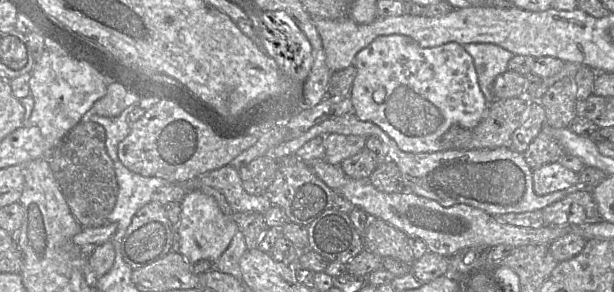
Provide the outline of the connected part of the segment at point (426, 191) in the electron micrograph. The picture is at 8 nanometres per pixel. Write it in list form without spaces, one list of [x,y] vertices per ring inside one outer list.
[[[353,113],[334,119],[327,119],[314,125],[302,135],[284,141],[276,146],[271,155],[281,159],[295,153],[308,141],[317,136],[331,133],[357,136],[377,136],[386,148],[387,158],[393,161],[401,172],[403,180],[412,193],[438,202],[444,207],[466,204],[480,209],[491,216],[508,213],[523,213],[541,210],[561,199],[570,190],[561,190],[537,195],[533,189],[533,170],[522,153],[511,147],[476,149],[468,151],[443,150],[438,152],[407,153],[399,149],[396,142],[372,122],[361,121]]]

